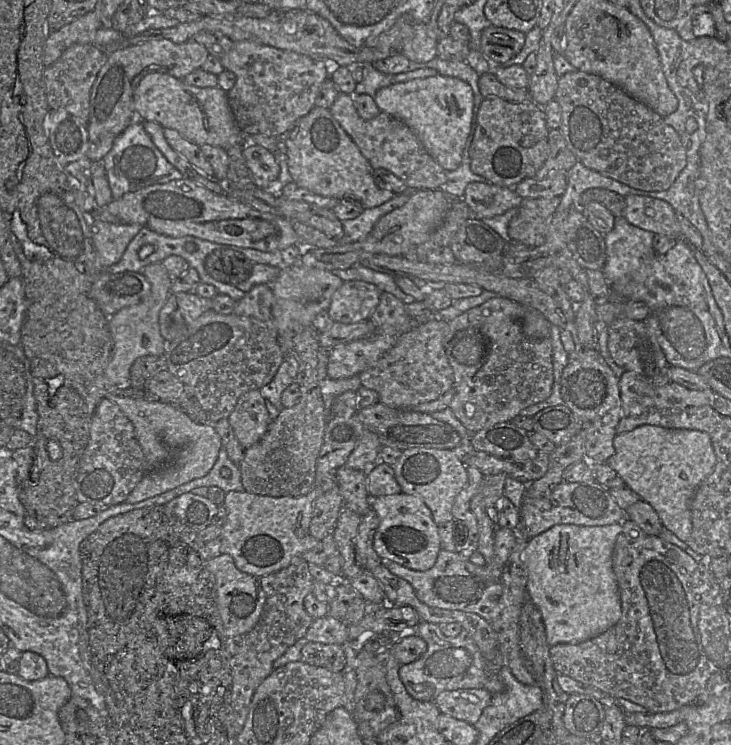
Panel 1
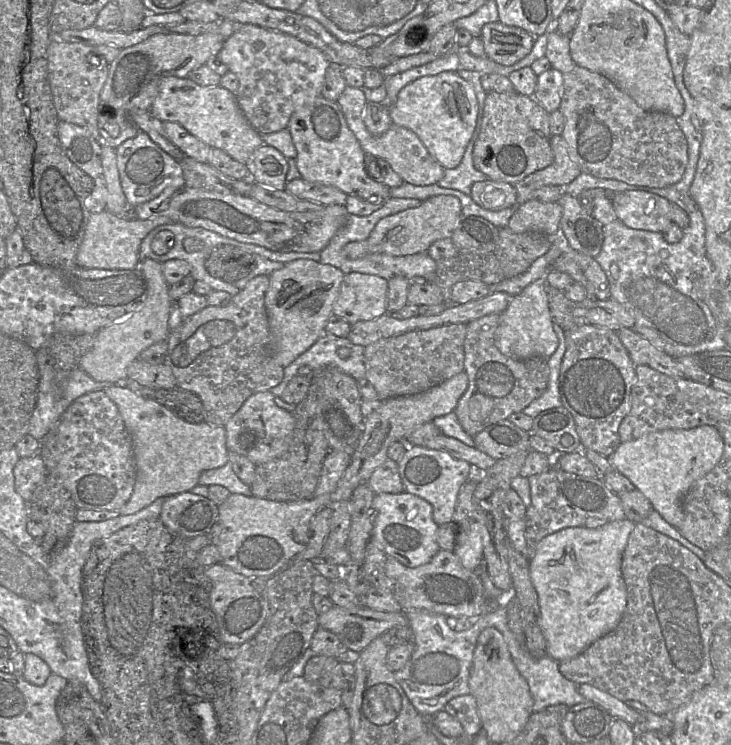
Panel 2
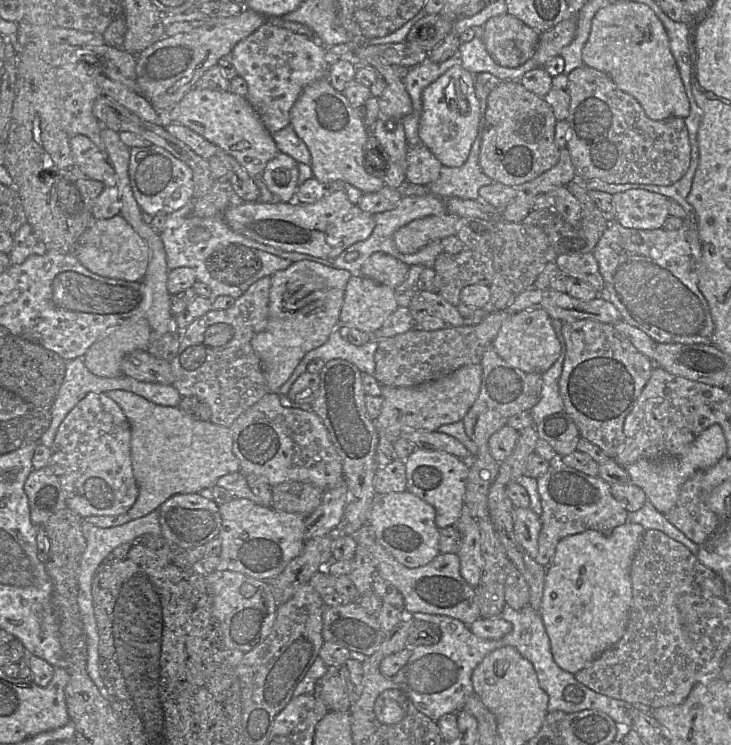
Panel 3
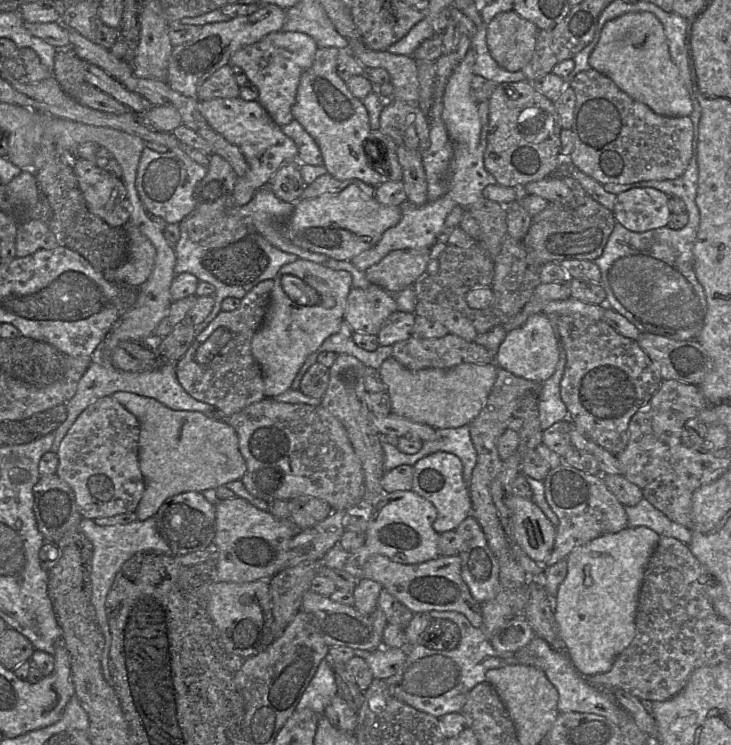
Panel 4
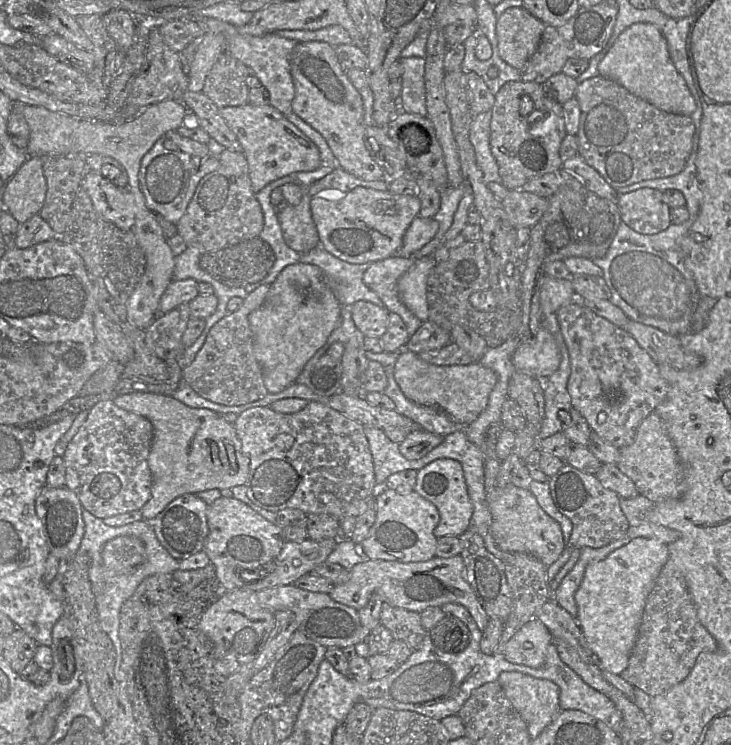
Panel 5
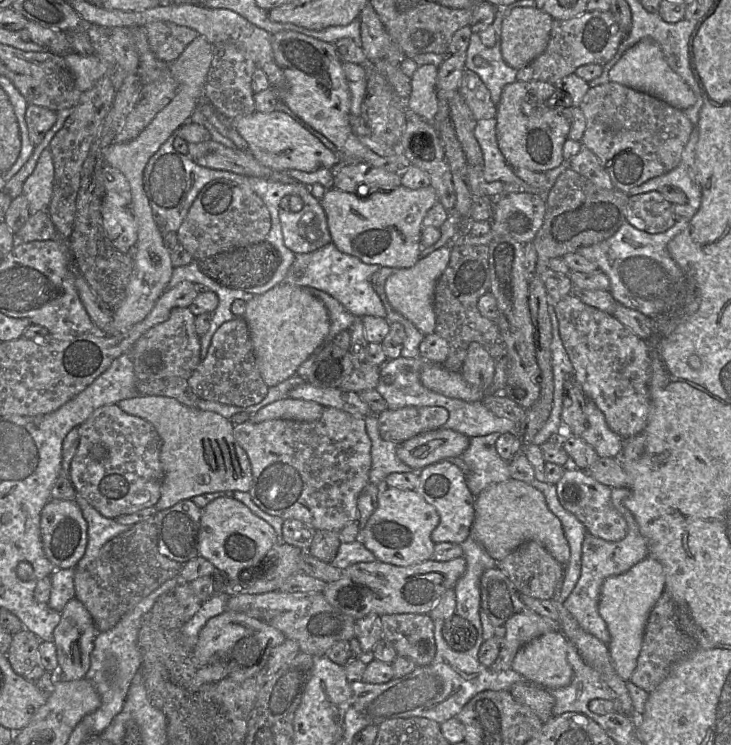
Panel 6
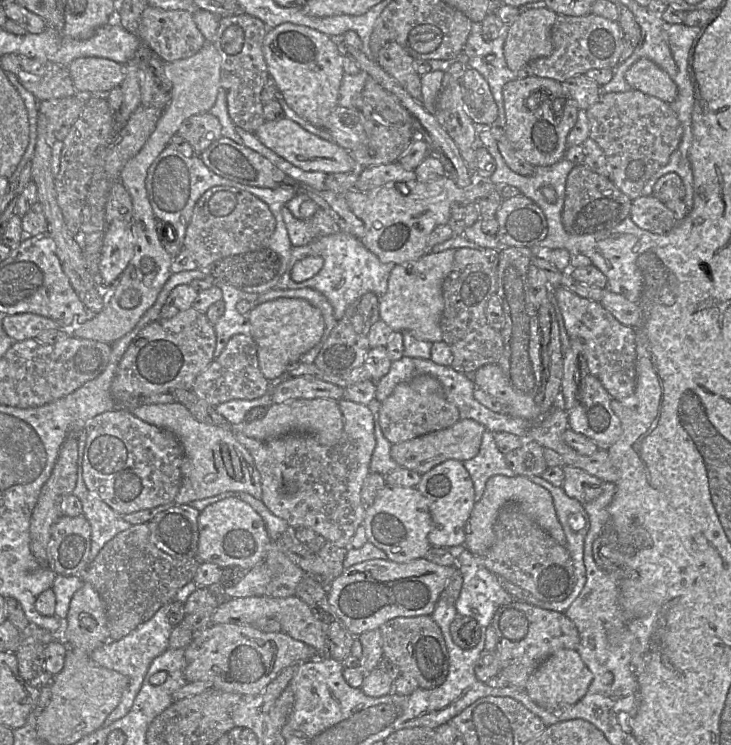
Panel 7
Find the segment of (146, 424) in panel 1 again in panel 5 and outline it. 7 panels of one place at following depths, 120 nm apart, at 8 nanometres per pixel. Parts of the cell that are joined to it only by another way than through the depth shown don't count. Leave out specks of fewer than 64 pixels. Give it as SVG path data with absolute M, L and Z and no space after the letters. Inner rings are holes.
M155 393L124 394L115 397L113 402L118 408L143 416L153 427L153 440L148 455L152 485L150 498L140 509L142 520L151 522L171 501L183 494L245 485L249 474L249 459L242 452L233 424L226 422L221 415L205 408L188 407L172 396Z

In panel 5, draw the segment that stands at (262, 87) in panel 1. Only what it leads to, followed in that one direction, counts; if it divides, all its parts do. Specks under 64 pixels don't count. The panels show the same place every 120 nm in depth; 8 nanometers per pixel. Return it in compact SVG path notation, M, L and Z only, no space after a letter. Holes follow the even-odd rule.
M195 17L193 19L199 24L204 33L222 34L226 37L226 52L255 72L261 85L269 92L269 105L283 115L293 112L292 102L295 97L295 87L291 76L290 57L297 44L296 41L280 37L275 33L263 36L240 34L237 31L237 27L239 26L234 26L215 18Z

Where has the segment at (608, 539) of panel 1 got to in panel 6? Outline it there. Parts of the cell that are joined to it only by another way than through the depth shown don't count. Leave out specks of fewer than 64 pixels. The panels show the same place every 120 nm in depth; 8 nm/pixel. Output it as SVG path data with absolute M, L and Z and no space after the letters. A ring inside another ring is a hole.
M646 557L625 573L607 578L601 587L599 614L611 636L607 646L613 666L624 681L629 681L636 668L645 626L653 606L664 591L665 577L662 564Z

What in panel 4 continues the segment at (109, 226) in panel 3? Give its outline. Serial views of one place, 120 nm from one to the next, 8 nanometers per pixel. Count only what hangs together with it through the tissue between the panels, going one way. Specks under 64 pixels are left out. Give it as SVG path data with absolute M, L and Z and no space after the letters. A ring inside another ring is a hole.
M128 223L123 228L127 234L127 256L119 268L105 272L107 281L138 288L152 273L156 250L137 227Z

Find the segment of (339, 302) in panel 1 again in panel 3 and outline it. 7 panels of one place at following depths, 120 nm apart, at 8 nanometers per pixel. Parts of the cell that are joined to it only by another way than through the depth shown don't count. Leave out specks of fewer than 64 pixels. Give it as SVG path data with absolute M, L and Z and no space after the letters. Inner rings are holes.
M351 276L340 322L373 335L398 308L395 290L364 276Z

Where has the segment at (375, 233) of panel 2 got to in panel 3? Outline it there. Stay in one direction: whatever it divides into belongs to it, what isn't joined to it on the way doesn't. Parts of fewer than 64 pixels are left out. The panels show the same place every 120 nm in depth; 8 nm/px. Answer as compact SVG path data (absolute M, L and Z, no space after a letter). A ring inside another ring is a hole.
M450 212L413 220L395 232L395 245L402 254L414 254L434 240L456 235L459 220Z

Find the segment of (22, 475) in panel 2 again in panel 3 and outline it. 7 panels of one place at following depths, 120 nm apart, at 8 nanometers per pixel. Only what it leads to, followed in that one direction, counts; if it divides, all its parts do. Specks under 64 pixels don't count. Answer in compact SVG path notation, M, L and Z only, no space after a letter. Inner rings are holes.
M49 467L33 469L24 484L30 518L34 525L43 527L49 518L67 507L58 478Z

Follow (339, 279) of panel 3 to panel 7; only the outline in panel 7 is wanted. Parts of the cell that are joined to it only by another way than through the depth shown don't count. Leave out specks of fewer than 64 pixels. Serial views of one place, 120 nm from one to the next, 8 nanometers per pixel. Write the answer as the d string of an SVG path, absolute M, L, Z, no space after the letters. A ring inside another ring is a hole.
M280 297L263 302L252 307L247 318L256 343L259 368L268 381L287 372L291 364L320 342L324 332L320 310L302 298Z

